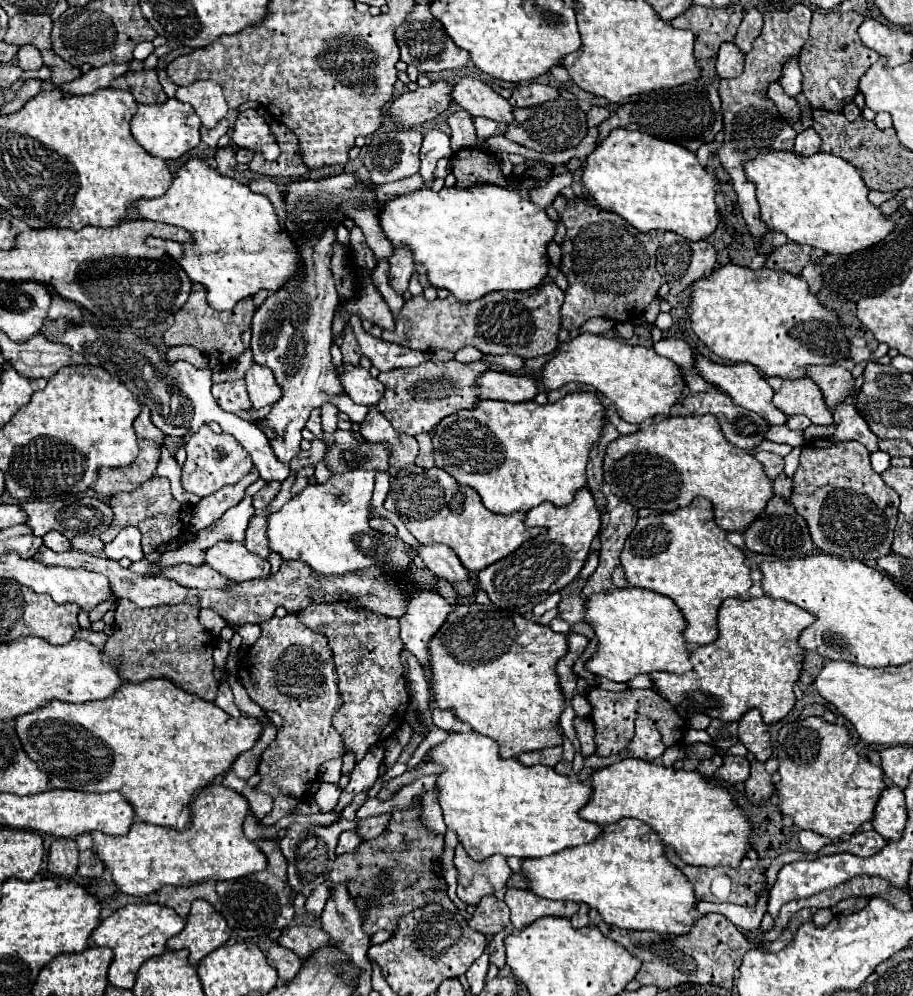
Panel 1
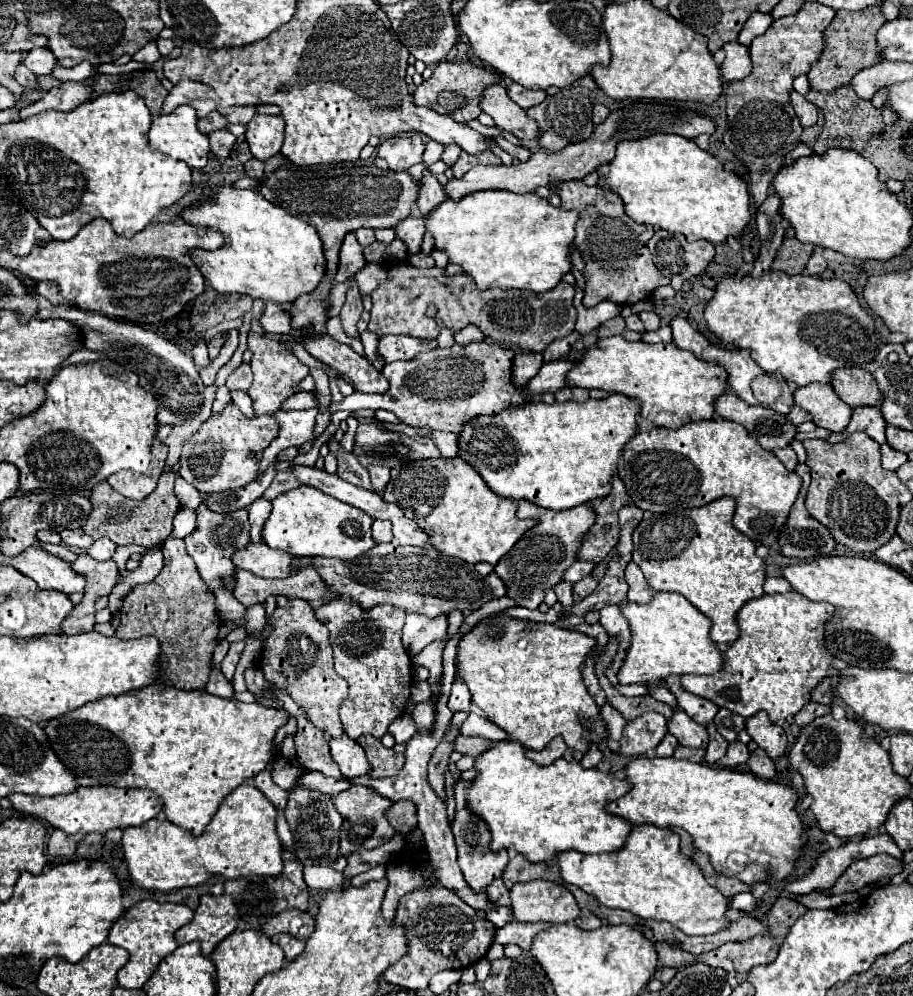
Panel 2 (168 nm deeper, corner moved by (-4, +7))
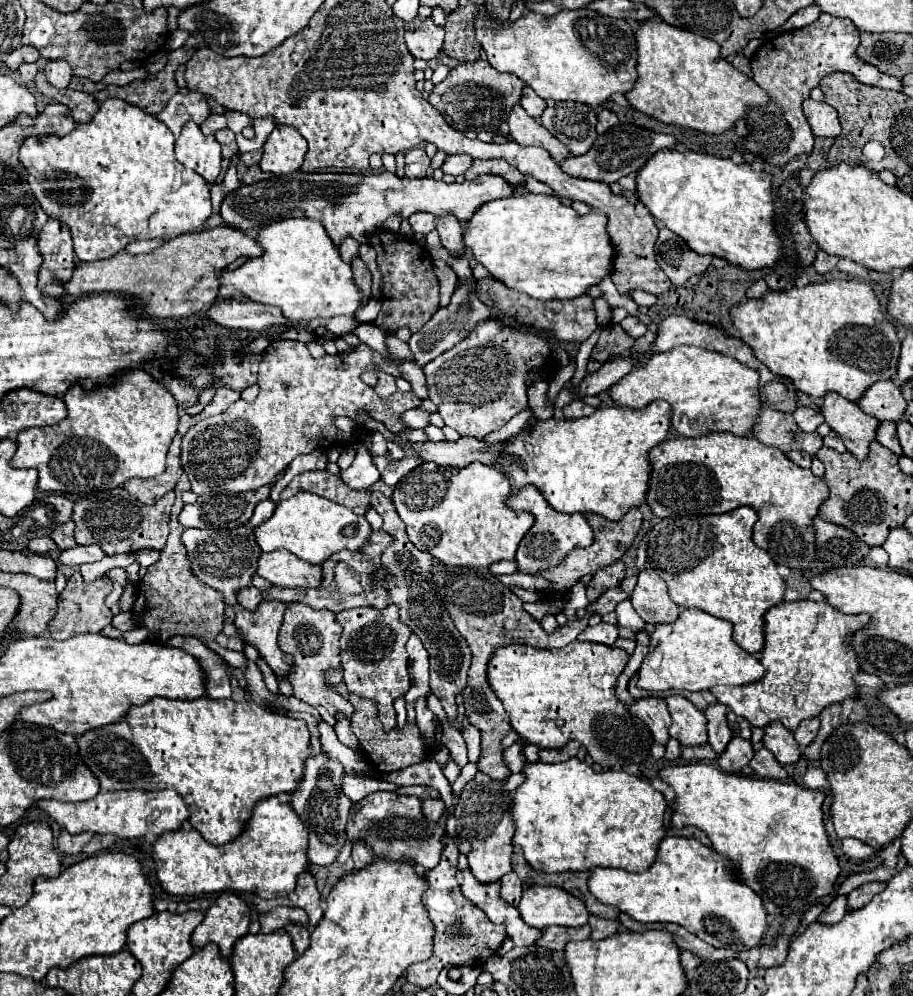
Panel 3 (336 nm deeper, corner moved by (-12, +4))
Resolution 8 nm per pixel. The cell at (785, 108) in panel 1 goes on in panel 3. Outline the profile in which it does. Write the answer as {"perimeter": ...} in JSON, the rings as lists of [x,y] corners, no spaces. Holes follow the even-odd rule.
{"perimeter":[[[812,98],[804,100],[804,116],[814,132],[814,136],[838,136],[840,122],[838,112],[826,102],[814,102]]]}

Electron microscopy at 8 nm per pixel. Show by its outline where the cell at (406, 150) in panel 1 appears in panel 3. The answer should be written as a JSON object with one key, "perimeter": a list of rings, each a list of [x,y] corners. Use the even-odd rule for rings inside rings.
{"perimeter":[[[412,148],[406,152],[406,176],[408,178],[424,178],[430,168],[430,158],[422,148]]]}

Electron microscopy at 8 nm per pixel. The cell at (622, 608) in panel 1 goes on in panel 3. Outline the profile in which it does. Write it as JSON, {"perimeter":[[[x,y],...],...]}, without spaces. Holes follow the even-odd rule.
{"perimeter":[[[686,608],[680,612],[674,624],[656,624],[650,632],[648,648],[648,656],[638,670],[638,688],[652,692],[670,688],[698,692],[716,684],[742,686],[764,676],[764,666],[758,662],[758,658],[734,644],[732,624],[728,620],[710,616],[708,612],[698,612],[698,608]]]}

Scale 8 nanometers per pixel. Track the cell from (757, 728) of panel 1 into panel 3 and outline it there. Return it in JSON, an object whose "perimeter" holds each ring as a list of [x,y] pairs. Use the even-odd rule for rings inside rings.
{"perimeter":[[[770,722],[764,728],[764,738],[762,738],[764,748],[768,748],[780,764],[794,764],[800,758],[800,746],[794,740],[792,732],[784,728],[782,722]]]}

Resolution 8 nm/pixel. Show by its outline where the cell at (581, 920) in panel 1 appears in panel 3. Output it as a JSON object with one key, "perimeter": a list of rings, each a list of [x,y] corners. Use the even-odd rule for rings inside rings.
{"perimeter":[[[590,916],[590,922],[588,924],[592,928],[592,934],[590,934],[592,940],[608,938],[614,932],[618,932],[618,928],[620,928],[620,924],[616,920],[604,920],[604,918],[598,918],[598,916]]]}

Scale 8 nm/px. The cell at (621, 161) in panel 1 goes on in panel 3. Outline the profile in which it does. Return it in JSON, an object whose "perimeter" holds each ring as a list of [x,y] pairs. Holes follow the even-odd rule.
{"perimeter":[[[676,148],[658,150],[650,160],[636,172],[636,194],[648,212],[660,220],[668,230],[688,242],[698,254],[714,254],[738,264],[746,270],[774,266],[780,258],[780,240],[774,234],[774,206],[770,194],[770,176],[766,172],[754,172],[750,164],[734,164],[726,158],[702,154],[694,150],[680,152]]]}

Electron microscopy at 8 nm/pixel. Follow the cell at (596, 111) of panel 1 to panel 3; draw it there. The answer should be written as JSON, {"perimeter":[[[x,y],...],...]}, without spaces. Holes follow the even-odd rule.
{"perimeter":[[[602,110],[602,112],[598,114],[598,126],[596,126],[596,130],[598,130],[598,134],[602,134],[602,132],[606,132],[608,128],[612,128],[612,126],[616,126],[616,124],[618,124],[616,114],[610,112],[610,110]]]}

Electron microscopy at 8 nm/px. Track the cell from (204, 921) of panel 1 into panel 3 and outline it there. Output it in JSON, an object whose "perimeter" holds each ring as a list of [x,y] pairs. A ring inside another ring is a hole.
{"perimeter":[[[222,892],[208,908],[204,920],[192,934],[192,946],[202,948],[208,942],[218,944],[224,958],[232,956],[232,946],[248,932],[250,908],[234,892]]]}

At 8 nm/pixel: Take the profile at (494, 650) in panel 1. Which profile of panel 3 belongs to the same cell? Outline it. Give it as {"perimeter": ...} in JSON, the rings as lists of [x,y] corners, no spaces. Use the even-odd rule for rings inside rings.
{"perimeter":[[[570,642],[566,648],[558,650],[544,650],[534,648],[530,644],[510,644],[494,650],[494,656],[488,664],[488,684],[498,700],[504,704],[506,714],[510,716],[512,728],[530,744],[538,748],[562,748],[568,740],[578,740],[586,750],[588,756],[600,764],[602,768],[612,768],[618,764],[638,764],[642,762],[652,746],[652,738],[648,742],[646,726],[618,702],[614,696],[616,678],[624,670],[628,662],[626,652],[618,648],[606,648],[604,644],[590,644],[590,642]]]}

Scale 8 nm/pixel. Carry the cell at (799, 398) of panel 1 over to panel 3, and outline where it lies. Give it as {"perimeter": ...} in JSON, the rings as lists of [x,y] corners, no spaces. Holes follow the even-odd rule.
{"perimeter":[[[834,392],[822,398],[822,416],[824,422],[840,434],[844,446],[858,460],[864,460],[868,454],[868,446],[874,440],[878,420],[874,416],[864,414],[856,402],[850,402]]]}

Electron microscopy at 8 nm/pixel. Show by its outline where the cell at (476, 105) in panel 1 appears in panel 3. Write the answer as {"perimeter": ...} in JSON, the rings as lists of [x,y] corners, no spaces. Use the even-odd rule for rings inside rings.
{"perimeter":[[[516,104],[510,110],[510,116],[508,116],[506,122],[510,126],[510,138],[516,140],[518,144],[522,144],[522,146],[542,146],[556,158],[556,162],[570,156],[568,148],[562,146],[562,142],[558,138],[554,138],[536,118],[528,116],[526,110],[520,104]]]}

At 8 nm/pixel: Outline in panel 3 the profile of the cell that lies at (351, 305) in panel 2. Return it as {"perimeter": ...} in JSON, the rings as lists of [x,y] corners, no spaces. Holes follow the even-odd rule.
{"perimeter":[[[358,258],[352,260],[352,272],[354,272],[354,284],[358,284],[360,292],[370,300],[370,286],[372,286],[372,274],[366,268],[366,264]]]}

